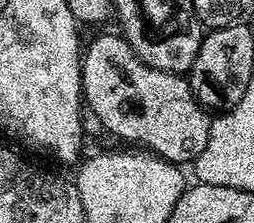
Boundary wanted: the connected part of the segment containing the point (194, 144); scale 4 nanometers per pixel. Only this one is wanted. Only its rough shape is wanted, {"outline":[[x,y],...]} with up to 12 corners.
{"outline":[[121,34],[85,45],[82,98],[103,129],[177,166],[208,142],[189,79]]}

